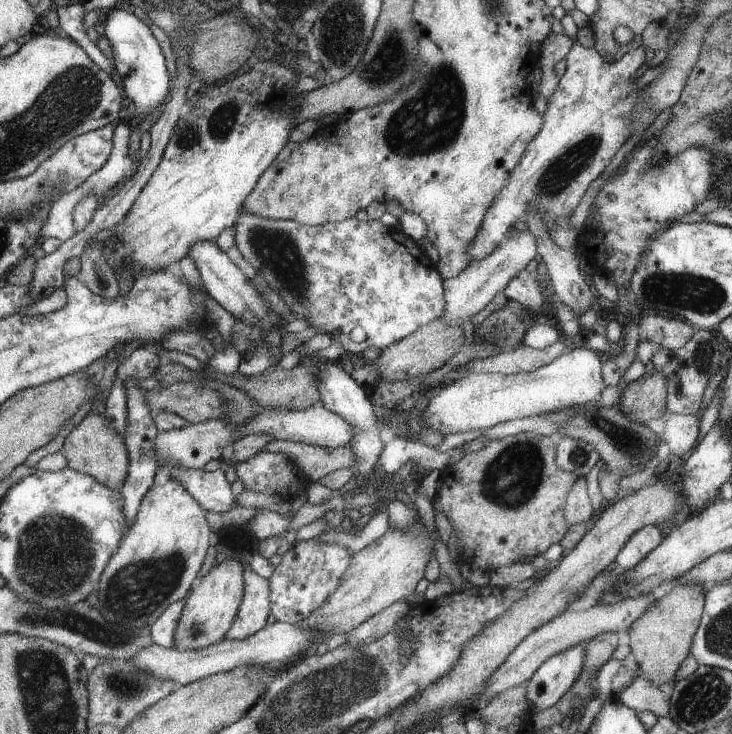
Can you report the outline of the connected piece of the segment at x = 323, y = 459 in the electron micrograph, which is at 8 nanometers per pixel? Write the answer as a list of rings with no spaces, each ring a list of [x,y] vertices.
[[[271,439],[263,445],[262,452],[286,454],[309,481],[317,481],[338,468],[349,469],[354,462],[349,444],[330,449],[295,441]]]

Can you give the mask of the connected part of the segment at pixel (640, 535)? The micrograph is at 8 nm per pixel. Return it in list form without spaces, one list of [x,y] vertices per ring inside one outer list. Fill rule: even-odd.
[[[645,525],[637,529],[628,538],[624,546],[621,547],[620,552],[616,554],[616,571],[622,573],[623,571],[632,569],[643,557],[655,549],[661,541],[659,527],[655,525]]]

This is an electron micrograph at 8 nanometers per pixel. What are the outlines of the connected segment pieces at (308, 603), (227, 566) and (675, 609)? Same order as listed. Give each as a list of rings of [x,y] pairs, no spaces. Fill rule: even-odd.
[[[299,536],[292,548],[285,551],[282,560],[269,578],[270,607],[275,620],[294,625],[311,611],[320,607],[339,584],[340,576],[350,559],[350,553],[333,543],[319,543],[314,538]]]
[[[237,559],[219,560],[187,594],[173,633],[173,648],[197,650],[215,644],[232,626],[244,594],[243,566]]]
[[[675,584],[668,593],[655,599],[626,630],[630,654],[638,669],[652,685],[670,681],[687,657],[693,633],[700,624],[704,608],[704,592],[697,584]]]

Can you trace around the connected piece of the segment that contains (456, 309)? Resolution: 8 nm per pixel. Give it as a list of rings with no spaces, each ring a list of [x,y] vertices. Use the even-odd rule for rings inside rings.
[[[513,228],[511,232],[508,240],[503,245],[497,246],[487,257],[469,262],[459,274],[445,279],[445,310],[441,318],[446,325],[467,326],[468,320],[483,309],[497,292],[502,291],[519,270],[532,267],[537,259],[534,236],[528,230],[521,232]]]

